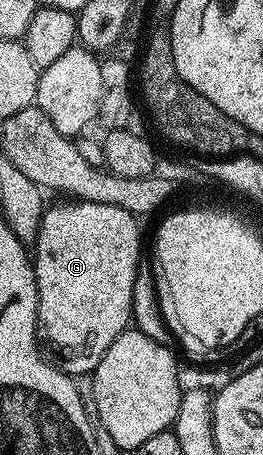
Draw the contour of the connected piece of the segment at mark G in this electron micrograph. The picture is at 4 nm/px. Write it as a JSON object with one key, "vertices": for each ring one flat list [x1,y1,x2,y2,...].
{"vertices":[[78,199,64,201,67,201,64,205,48,204,44,208,33,242,33,264,39,296,37,337,49,354,51,364,76,378,94,373,105,351,109,351,111,344,132,324,133,283,141,260,140,222,129,211,121,211,121,207]]}

